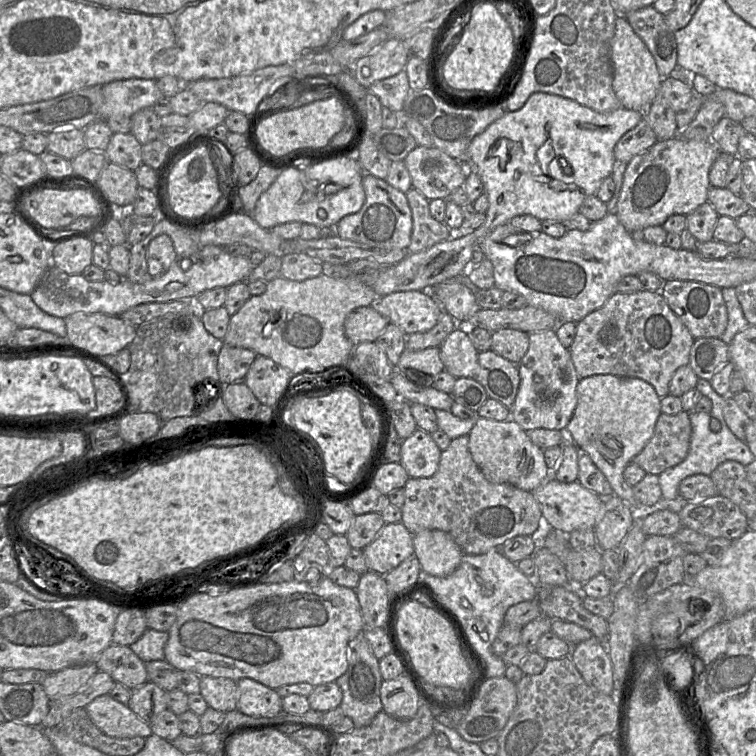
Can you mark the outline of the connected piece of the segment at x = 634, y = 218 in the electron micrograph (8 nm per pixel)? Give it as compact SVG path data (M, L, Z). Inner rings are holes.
M679 136L666 141L657 141L645 152L633 157L627 163L622 187L616 206L616 215L629 233L649 226L662 226L672 215L688 215L708 201L711 188L709 171L720 154L712 141L685 140Z

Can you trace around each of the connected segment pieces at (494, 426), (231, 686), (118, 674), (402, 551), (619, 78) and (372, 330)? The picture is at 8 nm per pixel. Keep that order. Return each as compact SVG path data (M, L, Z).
M478 418L469 437L469 451L484 477L494 484L509 484L524 491L534 491L551 475L544 459L544 450L535 445L511 418L497 421Z
M200 676L200 693L208 706L218 711L237 709L237 682L230 678Z
M111 644L95 661L98 670L108 673L115 682L134 690L148 681L145 662L129 646Z
M401 522L386 523L363 553L369 571L386 575L414 555L413 534Z
M618 14L615 21L615 32L610 41L610 61L613 68L612 87L621 107L645 112L659 96L662 77L648 48L633 31L624 15Z
M373 306L358 307L346 316L344 332L354 345L373 342L377 340L388 323L388 320Z

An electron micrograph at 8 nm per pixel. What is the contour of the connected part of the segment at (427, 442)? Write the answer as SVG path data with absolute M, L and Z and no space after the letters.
M417 428L402 441L400 463L410 478L431 477L438 470L440 454L431 434Z

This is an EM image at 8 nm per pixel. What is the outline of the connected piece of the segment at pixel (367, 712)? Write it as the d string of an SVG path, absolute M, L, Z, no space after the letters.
M345 673L335 681L343 693L343 699L340 704L345 716L352 719L355 727L364 727L369 725L373 718L382 711L380 696L374 697L368 703L362 703L356 700L350 691L348 675Z

